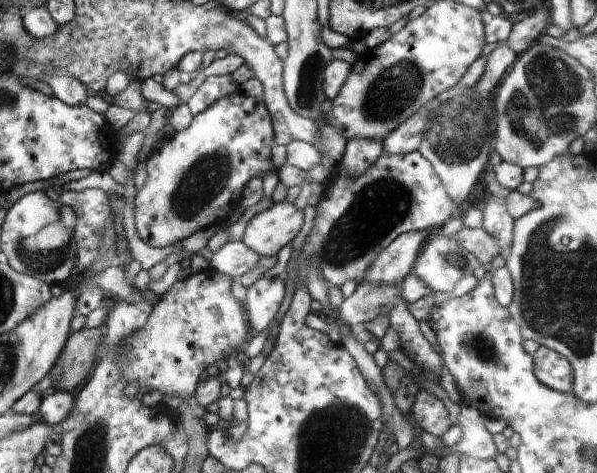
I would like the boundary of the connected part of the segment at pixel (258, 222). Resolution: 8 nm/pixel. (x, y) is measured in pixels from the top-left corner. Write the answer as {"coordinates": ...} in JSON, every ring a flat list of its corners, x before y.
{"coordinates":[[285,201,276,203,275,207,264,210,251,218,247,223,241,242,260,256,275,256,281,247,285,247,287,243,296,238,304,224,304,213,294,204]]}

